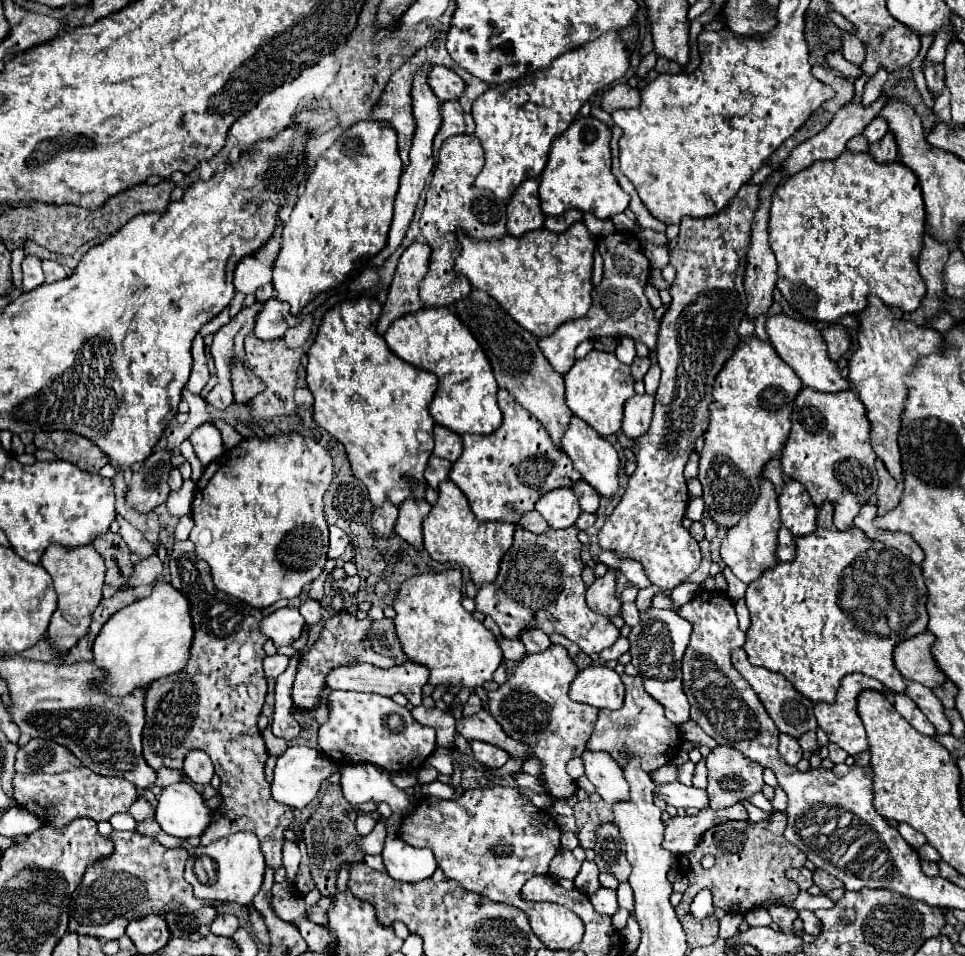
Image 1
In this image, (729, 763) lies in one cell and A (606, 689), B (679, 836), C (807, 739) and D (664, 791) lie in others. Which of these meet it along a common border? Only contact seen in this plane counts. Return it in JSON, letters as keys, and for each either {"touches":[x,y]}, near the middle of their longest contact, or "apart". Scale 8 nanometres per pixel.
{"A":"apart","B":{"touches":[725,807]},"C":"apart","D":{"touches":[708,798]}}

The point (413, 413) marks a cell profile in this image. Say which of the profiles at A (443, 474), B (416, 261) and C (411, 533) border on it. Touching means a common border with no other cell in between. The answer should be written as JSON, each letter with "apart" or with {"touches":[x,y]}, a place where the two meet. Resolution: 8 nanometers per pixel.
{"A":{"touches":[425,471]},"B":{"touches":[377,322]},"C":{"touches":[410,498]}}

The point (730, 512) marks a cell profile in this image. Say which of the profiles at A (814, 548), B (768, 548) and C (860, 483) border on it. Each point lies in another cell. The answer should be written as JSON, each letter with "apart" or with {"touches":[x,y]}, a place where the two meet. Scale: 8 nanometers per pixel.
{"A":"apart","B":{"touches":[749,507]},"C":{"touches":[791,422]}}

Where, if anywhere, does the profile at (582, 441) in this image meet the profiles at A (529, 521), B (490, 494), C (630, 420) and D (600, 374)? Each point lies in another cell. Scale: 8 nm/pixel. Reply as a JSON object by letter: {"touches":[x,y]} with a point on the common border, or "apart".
{"A":"apart","B":{"touches":[572,463]},"C":"apart","D":{"touches":[590,426]}}

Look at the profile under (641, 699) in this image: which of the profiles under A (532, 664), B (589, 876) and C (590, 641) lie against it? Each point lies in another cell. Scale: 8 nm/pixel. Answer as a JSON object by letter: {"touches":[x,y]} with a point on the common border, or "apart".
{"A":{"touches":[592,730]},"B":"apart","C":"apart"}

